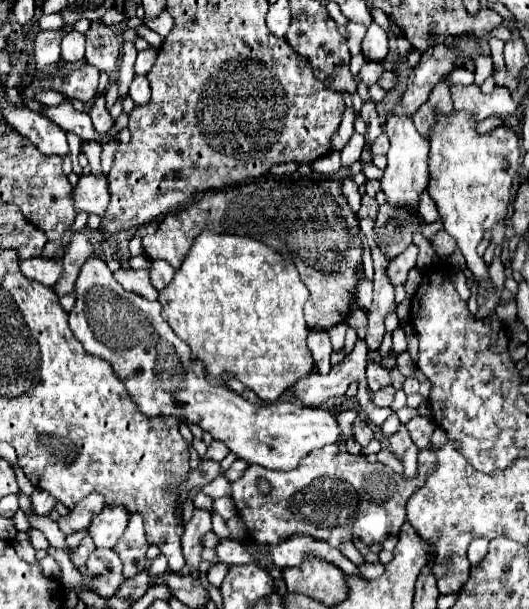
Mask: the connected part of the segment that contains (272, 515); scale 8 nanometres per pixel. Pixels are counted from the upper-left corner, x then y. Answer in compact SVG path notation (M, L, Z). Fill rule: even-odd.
M329 444L309 452L291 472L275 472L251 464L239 480L231 482L231 498L235 500L237 514L247 526L253 546L277 546L293 534L307 534L333 548L353 542L355 538L373 546L385 542L391 534L399 534L407 516L405 502L413 490L425 482L433 464L435 454L423 448L419 450L417 476L403 478L381 462L371 464L361 454L349 454L345 444ZM257 478L267 478L271 482L269 494L257 492Z

